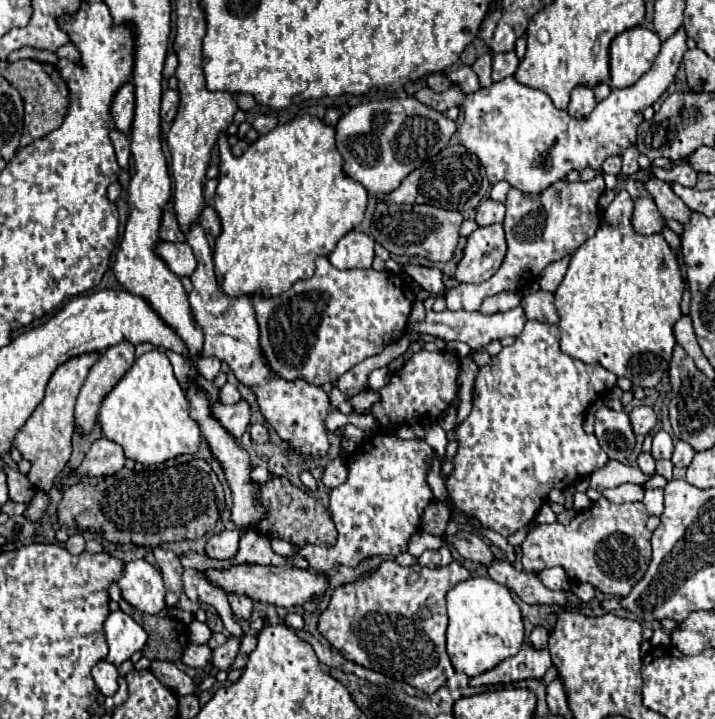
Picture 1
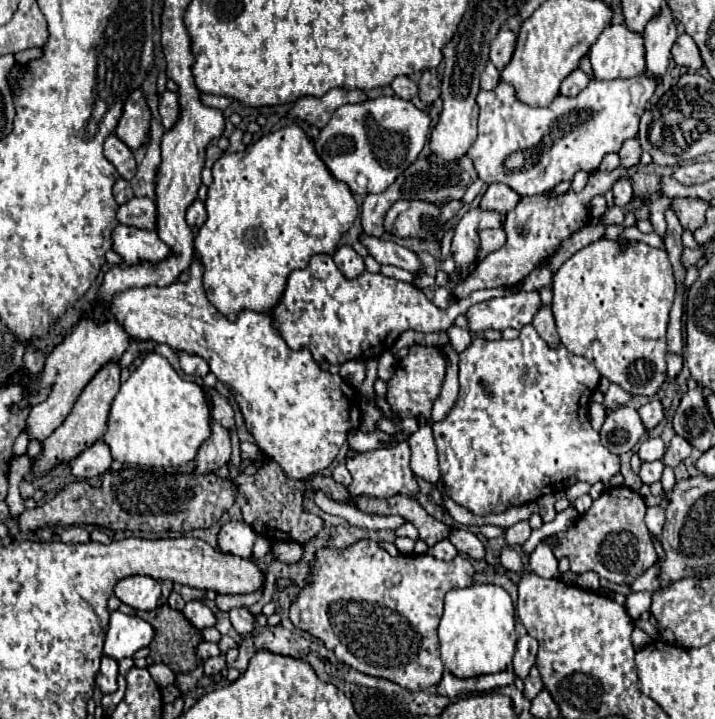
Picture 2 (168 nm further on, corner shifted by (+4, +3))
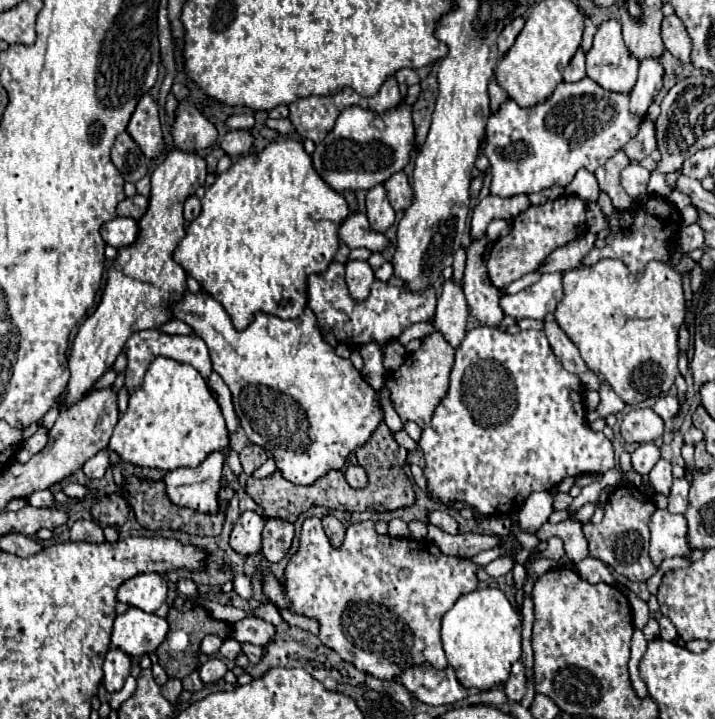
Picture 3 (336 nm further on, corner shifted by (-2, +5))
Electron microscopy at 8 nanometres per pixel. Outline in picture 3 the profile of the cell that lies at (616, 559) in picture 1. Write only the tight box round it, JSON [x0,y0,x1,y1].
[582,485,656,581]

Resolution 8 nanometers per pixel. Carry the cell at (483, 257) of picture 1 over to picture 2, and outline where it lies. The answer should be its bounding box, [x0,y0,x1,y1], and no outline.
[480,229,506,261]

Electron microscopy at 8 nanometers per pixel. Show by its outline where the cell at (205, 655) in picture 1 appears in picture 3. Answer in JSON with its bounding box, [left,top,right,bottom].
[220,639,240,659]

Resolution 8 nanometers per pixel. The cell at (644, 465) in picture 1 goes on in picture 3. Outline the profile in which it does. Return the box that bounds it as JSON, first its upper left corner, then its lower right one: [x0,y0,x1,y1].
[650,459,672,495]

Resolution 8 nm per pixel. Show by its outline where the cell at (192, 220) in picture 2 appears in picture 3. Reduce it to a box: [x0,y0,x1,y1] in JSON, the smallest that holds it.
[184,195,202,223]

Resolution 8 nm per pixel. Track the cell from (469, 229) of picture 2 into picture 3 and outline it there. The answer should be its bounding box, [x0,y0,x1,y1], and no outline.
[464,235,504,327]

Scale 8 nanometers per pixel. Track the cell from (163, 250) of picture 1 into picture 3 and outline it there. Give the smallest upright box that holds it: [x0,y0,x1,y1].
[100,217,140,249]

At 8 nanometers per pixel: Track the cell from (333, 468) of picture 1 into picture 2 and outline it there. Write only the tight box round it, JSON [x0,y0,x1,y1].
[332,463,352,487]

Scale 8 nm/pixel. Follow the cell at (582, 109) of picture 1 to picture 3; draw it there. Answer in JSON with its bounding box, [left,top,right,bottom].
[564,49,586,83]

